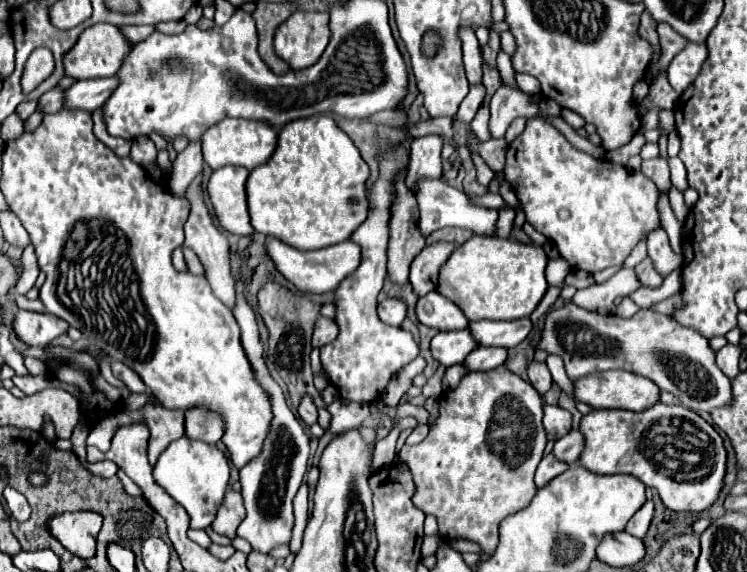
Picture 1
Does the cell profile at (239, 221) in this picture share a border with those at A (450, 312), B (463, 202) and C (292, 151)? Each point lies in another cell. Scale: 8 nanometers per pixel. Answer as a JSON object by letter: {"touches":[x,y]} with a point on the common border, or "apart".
{"A":"apart","B":"apart","C":{"touches":[247,205]}}

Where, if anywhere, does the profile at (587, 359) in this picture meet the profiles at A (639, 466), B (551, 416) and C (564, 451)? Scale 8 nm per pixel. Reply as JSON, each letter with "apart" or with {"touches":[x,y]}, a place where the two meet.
{"A":{"touches":[686,406]},"B":"apart","C":"apart"}

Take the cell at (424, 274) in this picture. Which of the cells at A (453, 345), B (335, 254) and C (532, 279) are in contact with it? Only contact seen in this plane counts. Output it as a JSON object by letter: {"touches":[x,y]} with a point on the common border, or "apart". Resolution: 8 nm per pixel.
{"A":"apart","B":"apart","C":{"touches":[442,266]}}

